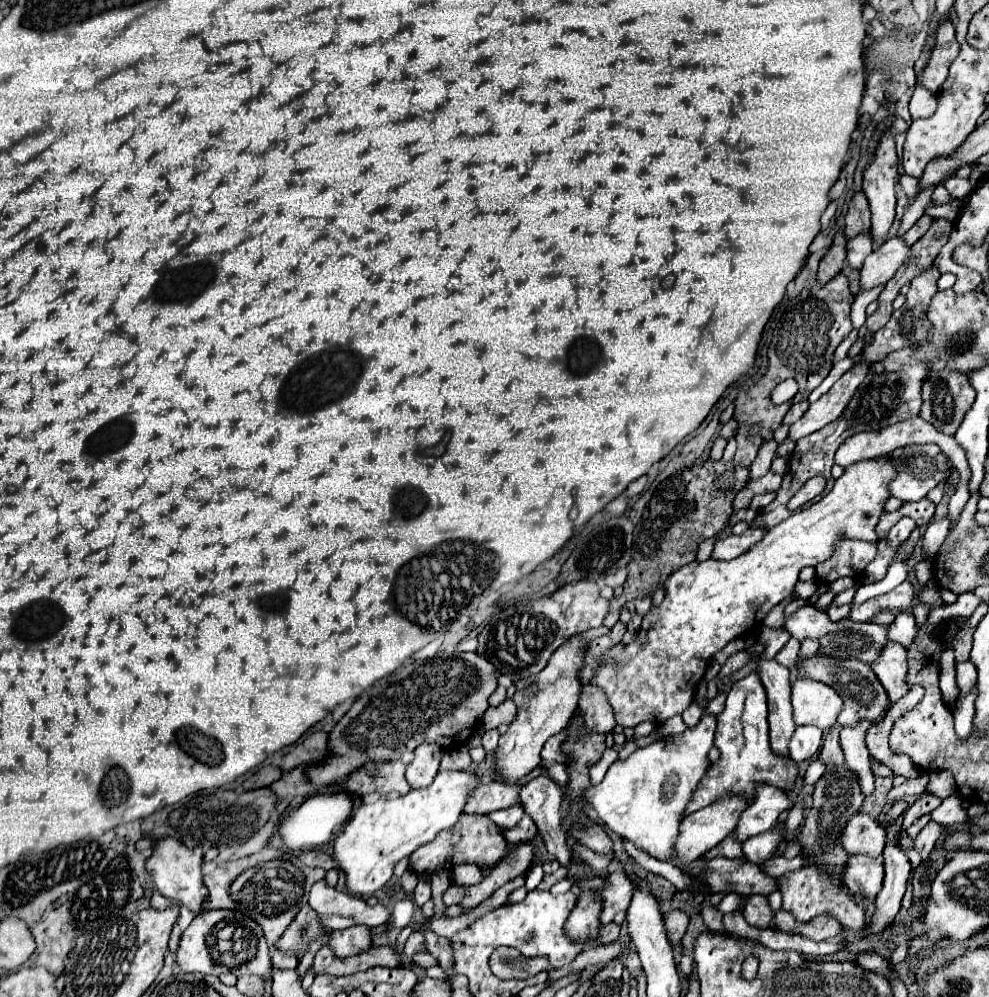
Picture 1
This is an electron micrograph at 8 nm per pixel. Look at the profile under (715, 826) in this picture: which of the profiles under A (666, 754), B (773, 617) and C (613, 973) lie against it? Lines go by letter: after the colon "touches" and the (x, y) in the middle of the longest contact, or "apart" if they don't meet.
A: touches (675, 835)
B: apart
C: apart

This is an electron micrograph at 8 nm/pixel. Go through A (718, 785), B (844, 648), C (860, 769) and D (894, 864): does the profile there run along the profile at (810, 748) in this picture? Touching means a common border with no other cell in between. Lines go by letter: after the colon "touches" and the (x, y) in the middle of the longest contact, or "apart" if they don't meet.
A: touches (791, 759)
B: apart
C: apart
D: apart

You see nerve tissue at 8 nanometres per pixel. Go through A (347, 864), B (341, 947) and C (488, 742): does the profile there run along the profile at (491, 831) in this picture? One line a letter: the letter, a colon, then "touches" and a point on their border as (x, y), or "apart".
A: touches (436, 836)
B: apart
C: apart

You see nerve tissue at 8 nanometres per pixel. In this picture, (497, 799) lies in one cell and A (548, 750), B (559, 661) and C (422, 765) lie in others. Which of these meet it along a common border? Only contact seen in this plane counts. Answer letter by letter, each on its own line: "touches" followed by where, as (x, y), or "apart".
A: apart
B: touches (508, 783)
C: apart

